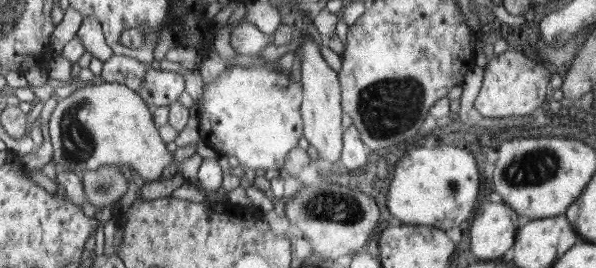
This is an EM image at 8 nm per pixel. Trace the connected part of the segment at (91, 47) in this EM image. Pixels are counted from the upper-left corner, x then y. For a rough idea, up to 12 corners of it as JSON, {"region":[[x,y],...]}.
{"region":[[97,16],[84,18],[76,35],[85,52],[105,62],[114,55]]}

